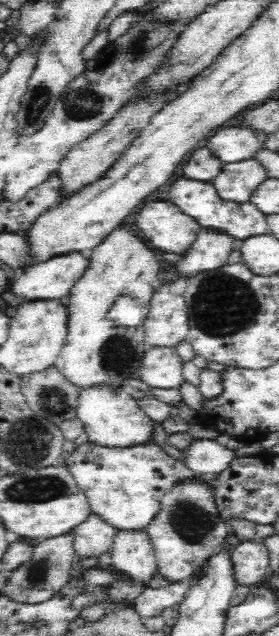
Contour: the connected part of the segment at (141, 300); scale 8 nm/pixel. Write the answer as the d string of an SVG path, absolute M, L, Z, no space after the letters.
M126 227L115 229L105 240L93 249L87 270L70 290L67 334L61 354L54 367L65 380L80 391L93 387L107 387L113 391L125 389L123 384L129 378L140 378L141 363L148 351L145 345L145 320L149 315L150 300L154 295L151 281L159 272L159 262L153 252Z

